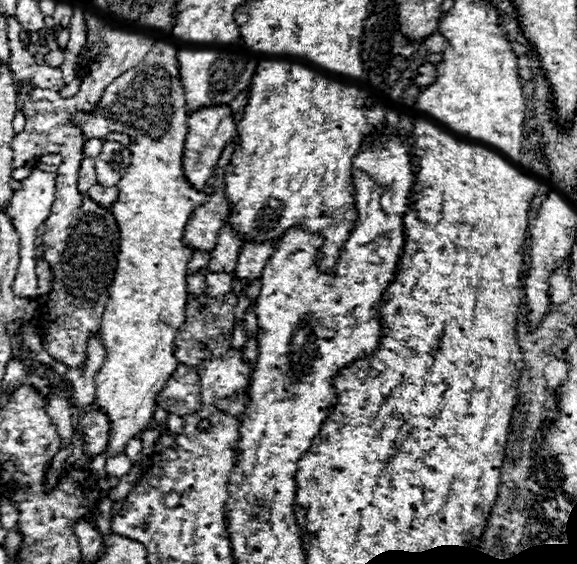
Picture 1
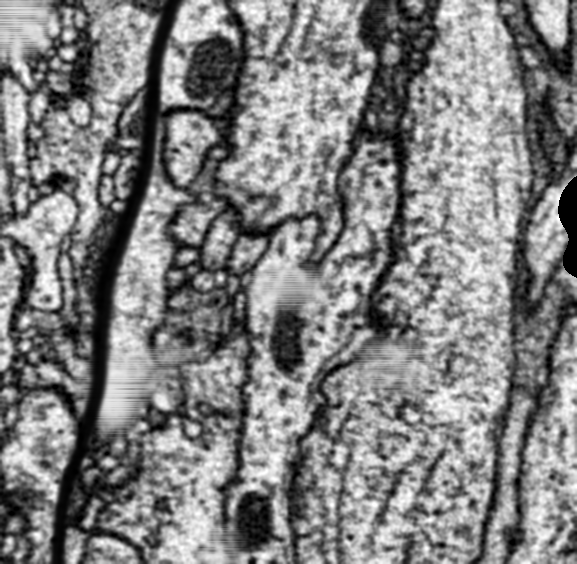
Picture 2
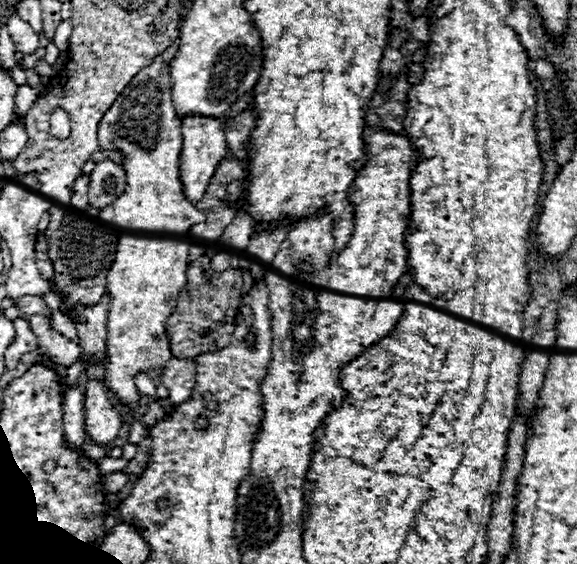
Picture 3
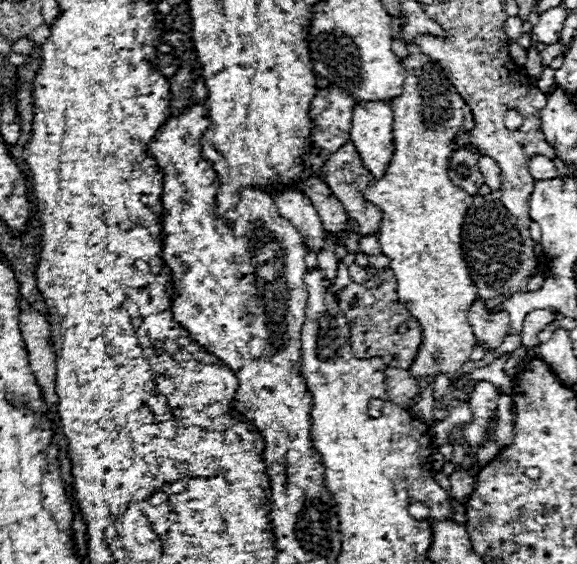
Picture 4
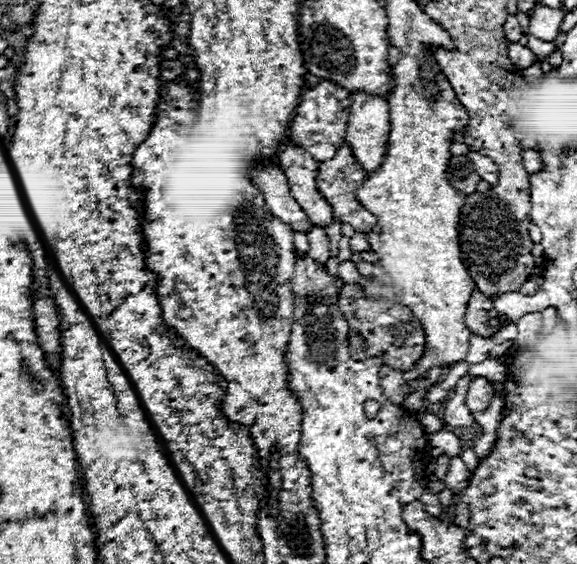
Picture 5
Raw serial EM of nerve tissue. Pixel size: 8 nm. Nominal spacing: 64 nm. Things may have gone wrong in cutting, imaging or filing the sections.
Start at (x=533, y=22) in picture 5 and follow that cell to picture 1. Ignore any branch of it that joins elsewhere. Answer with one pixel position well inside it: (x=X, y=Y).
(x=28, y=12)

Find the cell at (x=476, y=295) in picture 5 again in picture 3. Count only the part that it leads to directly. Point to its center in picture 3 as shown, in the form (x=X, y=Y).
(x=92, y=322)

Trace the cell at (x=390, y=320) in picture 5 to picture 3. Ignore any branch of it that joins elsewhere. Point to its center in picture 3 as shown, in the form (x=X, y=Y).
(x=205, y=318)

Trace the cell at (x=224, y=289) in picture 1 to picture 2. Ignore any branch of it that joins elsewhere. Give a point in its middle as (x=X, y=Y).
(x=204, y=281)

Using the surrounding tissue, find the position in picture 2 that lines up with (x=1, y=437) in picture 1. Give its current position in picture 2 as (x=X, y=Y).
(x=15, y=445)

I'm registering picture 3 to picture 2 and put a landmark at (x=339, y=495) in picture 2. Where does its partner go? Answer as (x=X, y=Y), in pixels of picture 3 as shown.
(x=348, y=488)

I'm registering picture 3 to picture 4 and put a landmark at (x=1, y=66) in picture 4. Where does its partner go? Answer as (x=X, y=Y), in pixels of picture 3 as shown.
(x=573, y=74)

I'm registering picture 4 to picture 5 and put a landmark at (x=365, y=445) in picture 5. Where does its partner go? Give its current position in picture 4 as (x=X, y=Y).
(x=372, y=442)

